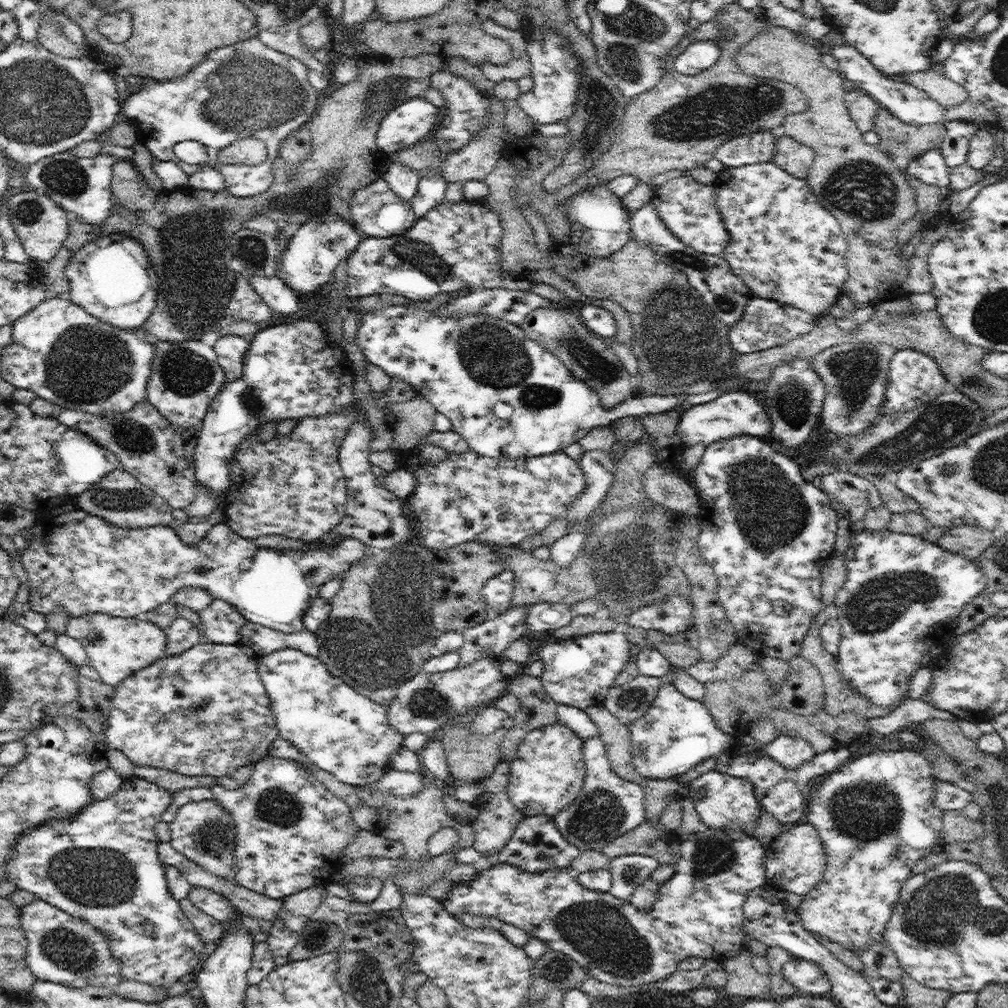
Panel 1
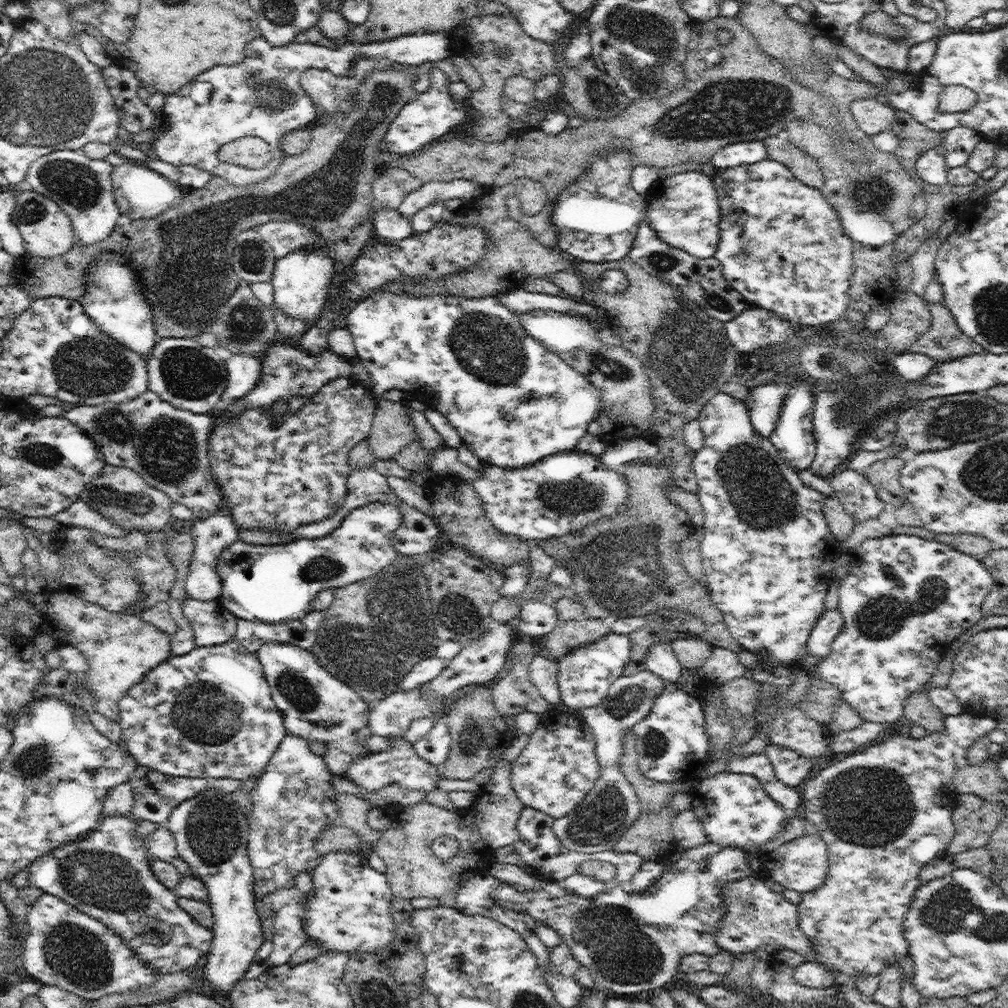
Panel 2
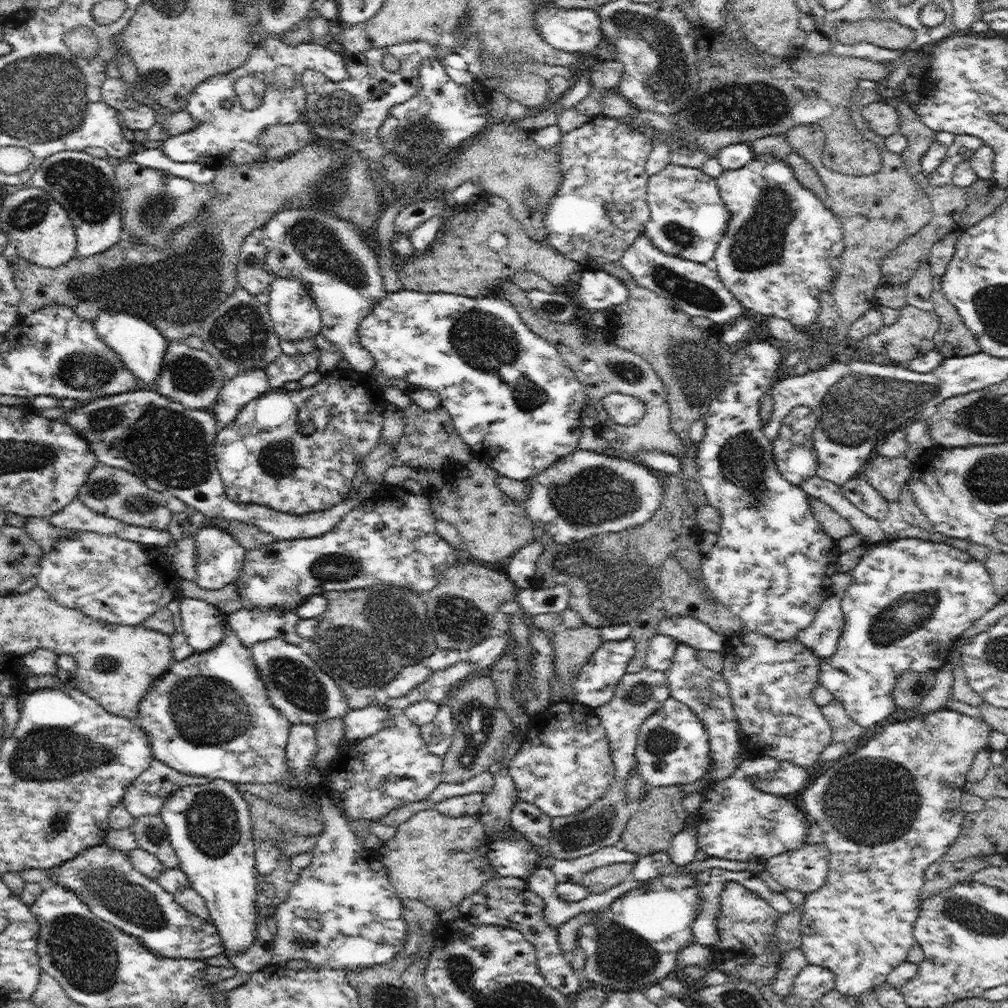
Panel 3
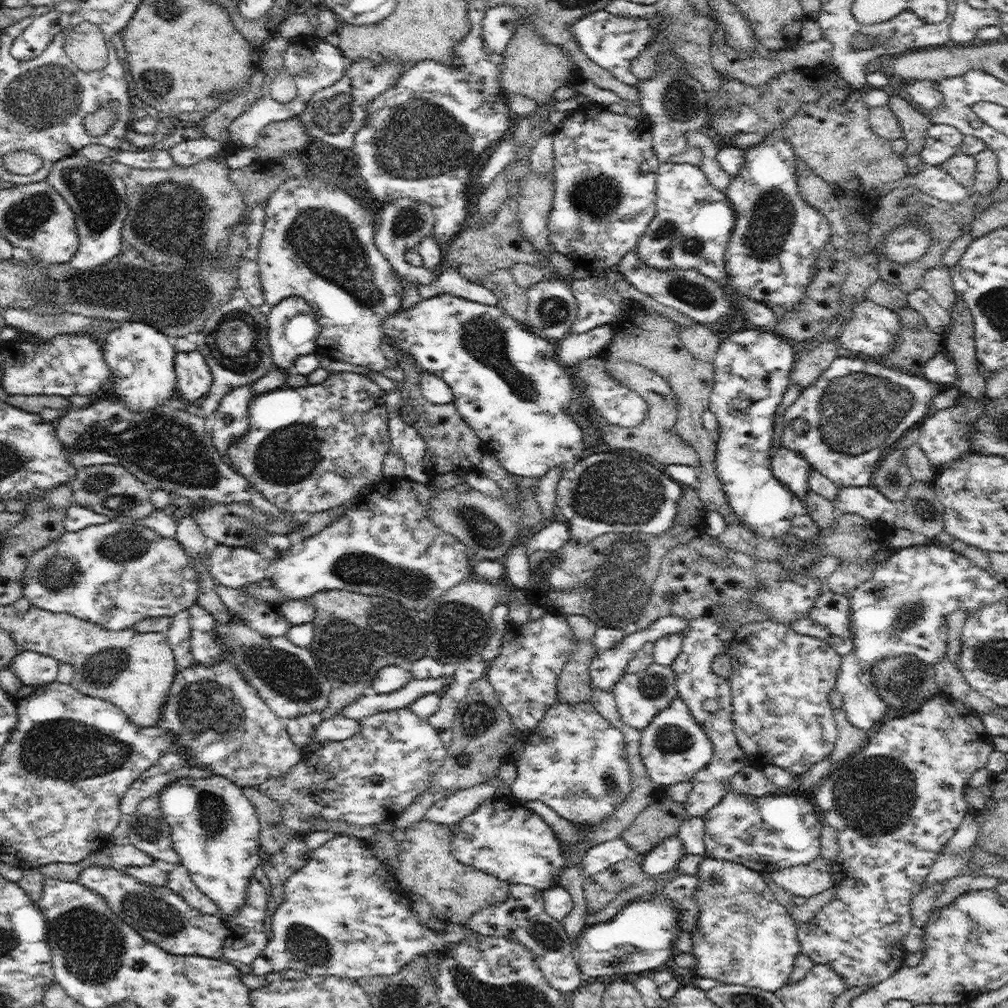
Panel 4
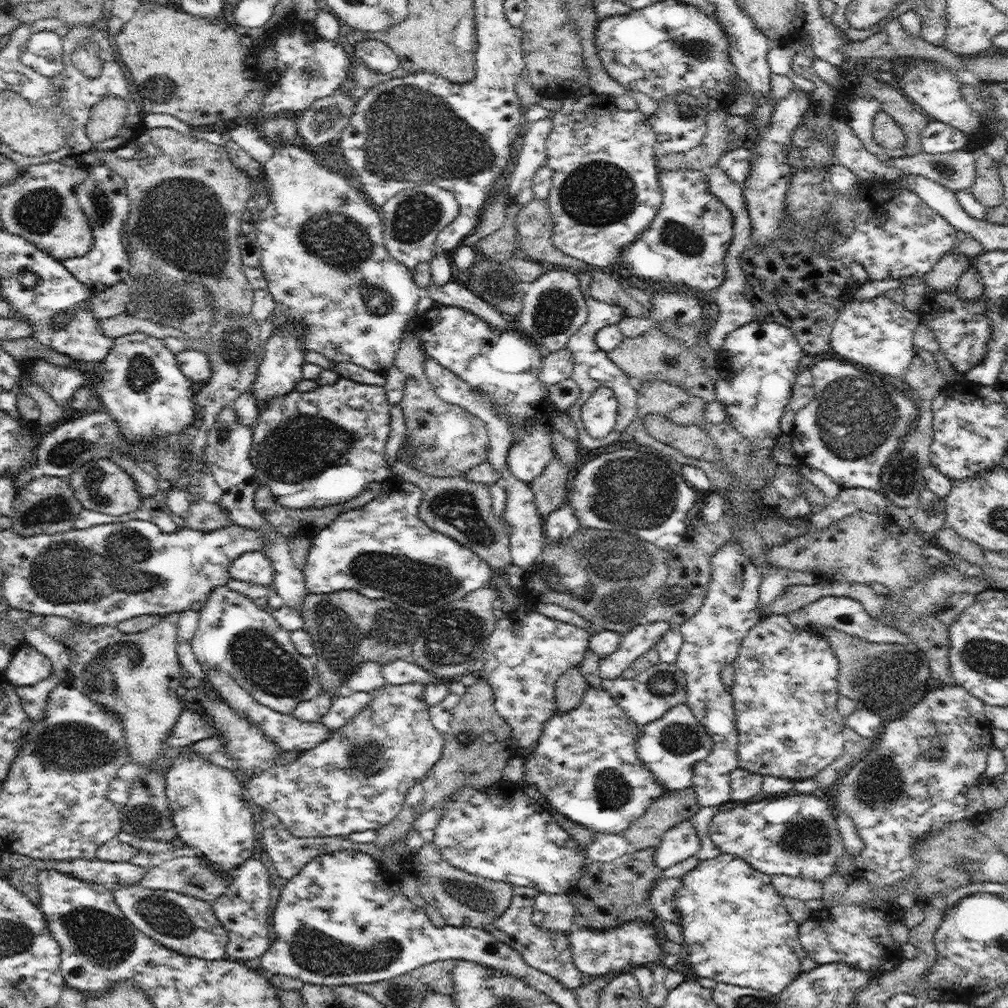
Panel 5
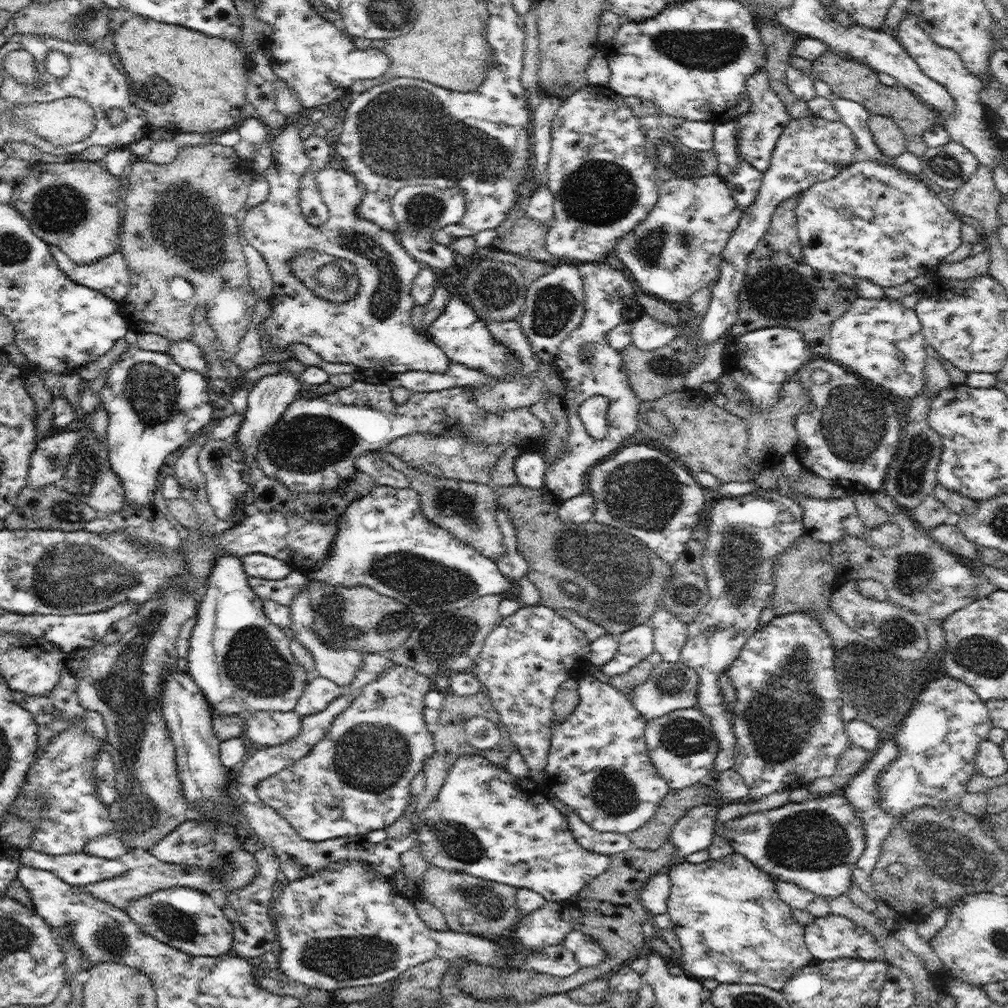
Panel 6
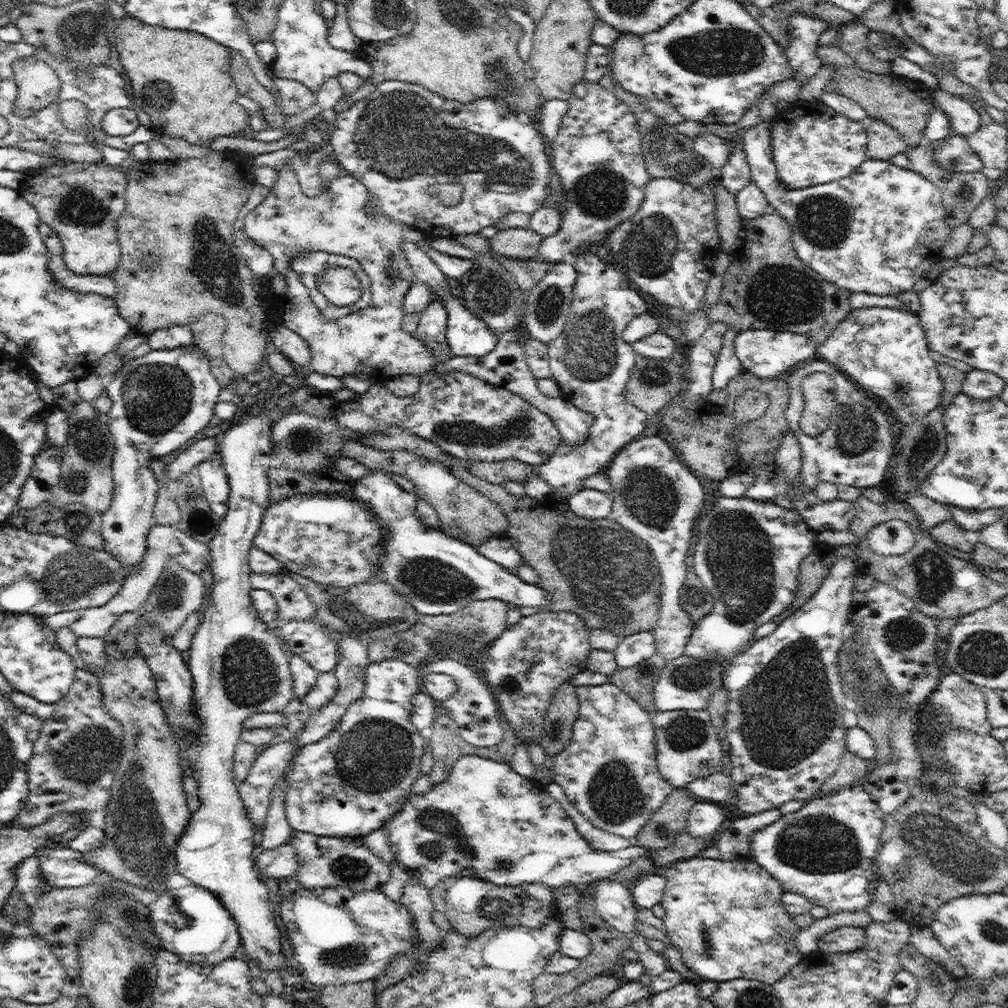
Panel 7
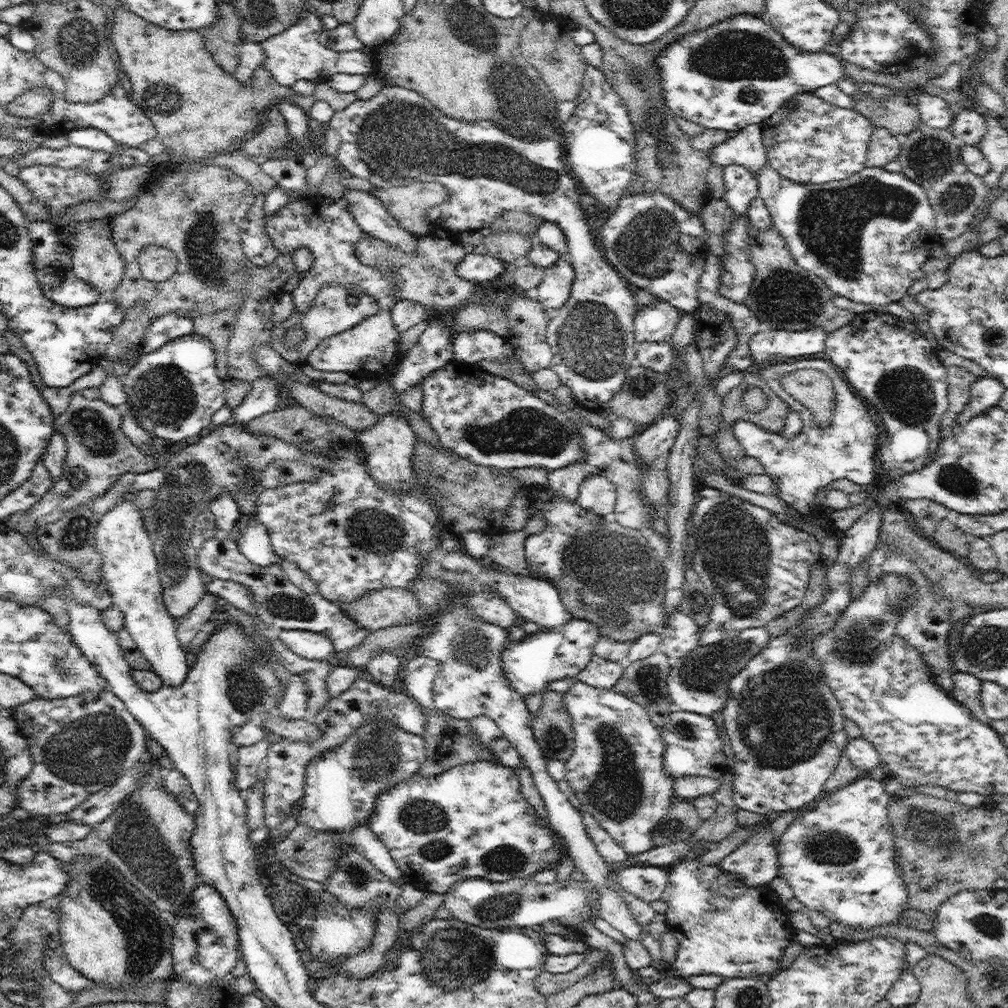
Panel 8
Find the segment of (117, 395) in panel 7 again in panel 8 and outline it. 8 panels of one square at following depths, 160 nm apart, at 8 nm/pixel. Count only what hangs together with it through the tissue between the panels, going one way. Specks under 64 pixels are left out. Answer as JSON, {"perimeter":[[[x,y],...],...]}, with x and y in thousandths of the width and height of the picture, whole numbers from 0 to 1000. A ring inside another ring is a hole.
{"perimeter":[[[192,329],[167,338],[156,348],[141,351],[121,378],[132,414],[143,427],[169,441],[198,431],[224,395],[222,377],[215,372],[212,342],[205,334]],[[131,490],[120,496],[111,503],[105,510],[101,511],[96,520],[94,530],[94,545],[101,553],[101,573],[106,586],[109,588],[111,599],[123,609],[124,624],[133,634],[135,643],[139,645],[139,649],[147,655],[149,663],[160,674],[162,682],[175,683],[187,671],[189,652],[185,642],[178,638],[175,627],[174,613],[167,607],[162,594],[161,576],[159,575],[157,555],[152,547],[152,531],[144,525],[141,509],[134,501]]]}

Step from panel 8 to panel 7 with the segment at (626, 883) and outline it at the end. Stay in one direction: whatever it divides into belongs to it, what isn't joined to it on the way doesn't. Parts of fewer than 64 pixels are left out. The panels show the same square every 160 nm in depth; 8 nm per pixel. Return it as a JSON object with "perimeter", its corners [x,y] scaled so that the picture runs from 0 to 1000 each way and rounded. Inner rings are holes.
{"perimeter":[[[635,866],[623,877],[633,901],[646,902],[655,896],[660,882],[661,872],[657,866]]]}

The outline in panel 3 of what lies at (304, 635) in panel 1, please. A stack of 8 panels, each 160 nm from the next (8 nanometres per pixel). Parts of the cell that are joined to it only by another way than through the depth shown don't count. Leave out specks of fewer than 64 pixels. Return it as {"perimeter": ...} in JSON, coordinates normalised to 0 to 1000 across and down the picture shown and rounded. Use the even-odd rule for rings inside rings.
{"perimeter":[[[238,602],[227,610],[227,621],[244,642],[268,634],[282,634],[284,638],[298,640],[304,636],[295,628],[299,611],[282,604],[255,604]]]}

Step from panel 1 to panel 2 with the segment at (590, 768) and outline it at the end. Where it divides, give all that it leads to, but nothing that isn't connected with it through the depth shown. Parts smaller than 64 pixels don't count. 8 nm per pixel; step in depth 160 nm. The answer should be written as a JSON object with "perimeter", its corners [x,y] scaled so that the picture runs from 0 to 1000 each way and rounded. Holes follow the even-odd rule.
{"perimeter":[[[643,665],[629,671],[615,671],[594,700],[577,704],[577,712],[590,732],[596,769],[587,785],[566,807],[550,813],[550,827],[562,841],[585,847],[605,843],[635,810],[638,803],[631,784],[616,763],[620,728],[645,707],[649,695],[657,689],[662,679],[663,677]]]}

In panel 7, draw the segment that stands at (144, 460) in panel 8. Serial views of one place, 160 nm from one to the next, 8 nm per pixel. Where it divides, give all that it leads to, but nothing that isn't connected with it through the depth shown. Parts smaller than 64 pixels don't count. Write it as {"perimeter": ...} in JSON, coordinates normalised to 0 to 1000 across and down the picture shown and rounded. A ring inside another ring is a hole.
{"perimeter":[[[76,378],[66,379],[52,388],[57,403],[66,411],[67,433],[60,452],[60,476],[51,484],[51,496],[57,502],[75,498],[104,509],[112,495],[110,458],[114,447],[106,410],[97,409],[90,400],[81,397],[76,388]]]}

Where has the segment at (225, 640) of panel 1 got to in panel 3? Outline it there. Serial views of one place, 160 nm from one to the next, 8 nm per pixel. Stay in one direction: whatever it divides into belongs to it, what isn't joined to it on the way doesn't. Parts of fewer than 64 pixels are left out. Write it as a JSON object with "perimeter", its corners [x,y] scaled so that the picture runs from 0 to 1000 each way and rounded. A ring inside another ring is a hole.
{"perimeter":[[[180,593],[180,618],[187,639],[190,641],[193,648],[204,649],[210,642],[214,642],[223,632],[226,616],[221,615],[222,608],[211,599],[206,599],[202,595],[195,593]]]}

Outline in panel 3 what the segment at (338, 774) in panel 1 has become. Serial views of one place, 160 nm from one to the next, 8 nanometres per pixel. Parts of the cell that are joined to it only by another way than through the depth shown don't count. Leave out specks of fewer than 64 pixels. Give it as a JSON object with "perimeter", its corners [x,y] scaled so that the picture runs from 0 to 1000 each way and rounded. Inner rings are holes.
{"perimeter":[[[268,634],[252,639],[249,643],[256,670],[266,685],[270,699],[288,716],[289,720],[304,719],[315,722],[315,718],[326,713],[340,713],[347,706],[347,698],[335,679],[321,668],[307,649],[302,649],[296,640],[284,638],[282,634]]]}

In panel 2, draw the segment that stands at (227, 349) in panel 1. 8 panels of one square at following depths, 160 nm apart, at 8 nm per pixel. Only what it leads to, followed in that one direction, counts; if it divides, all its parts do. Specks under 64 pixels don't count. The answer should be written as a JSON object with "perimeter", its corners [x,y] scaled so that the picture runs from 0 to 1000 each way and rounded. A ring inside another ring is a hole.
{"perimeter":[[[230,351],[224,365],[225,382],[216,401],[217,407],[227,405],[254,385],[259,372],[259,356],[245,351]]]}

